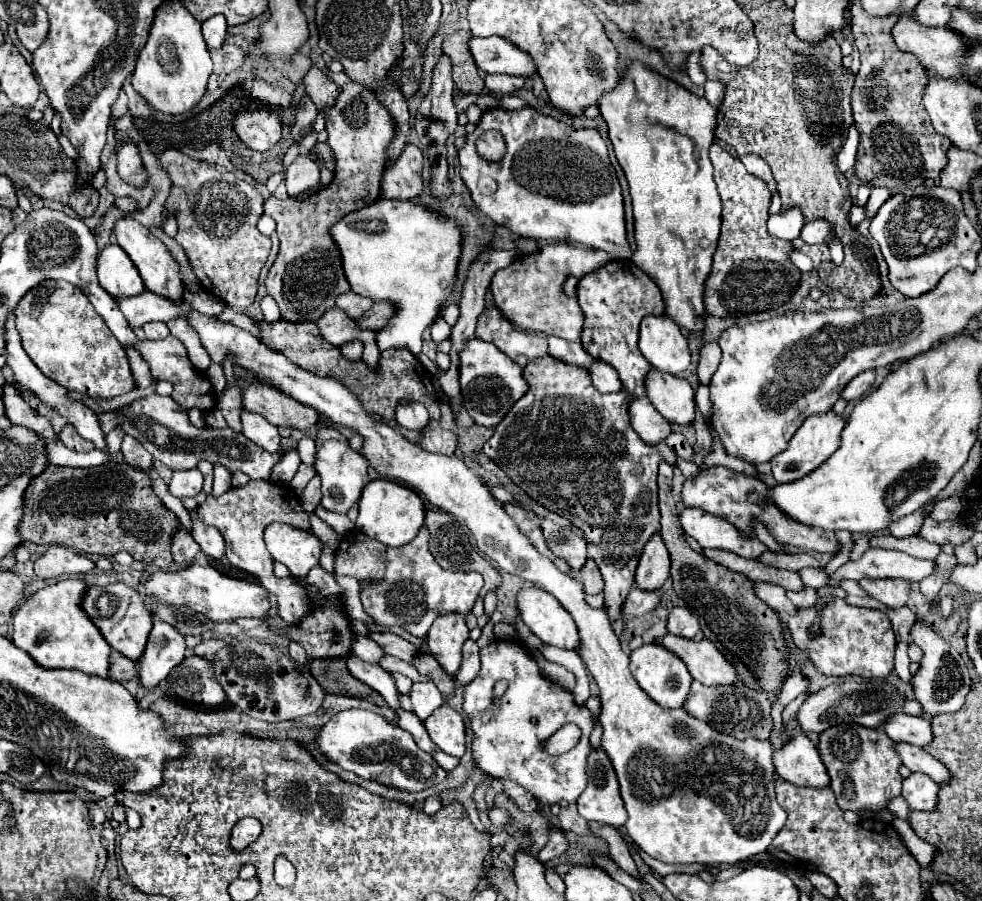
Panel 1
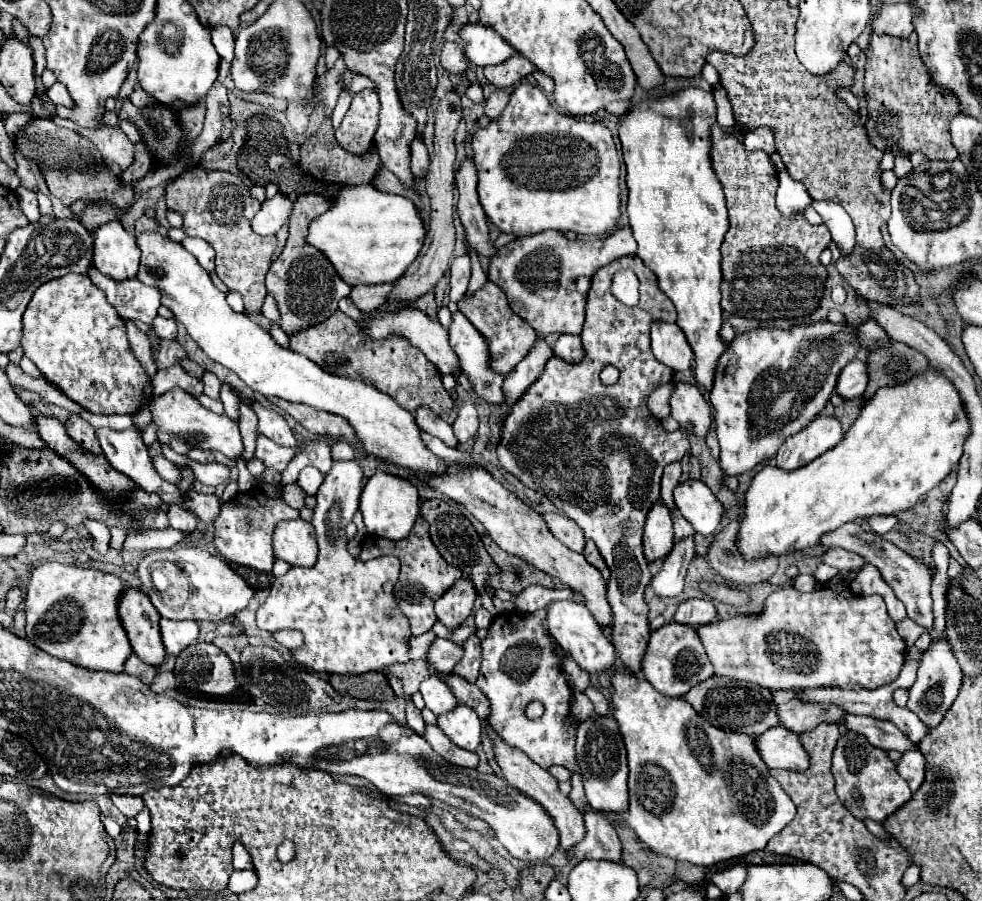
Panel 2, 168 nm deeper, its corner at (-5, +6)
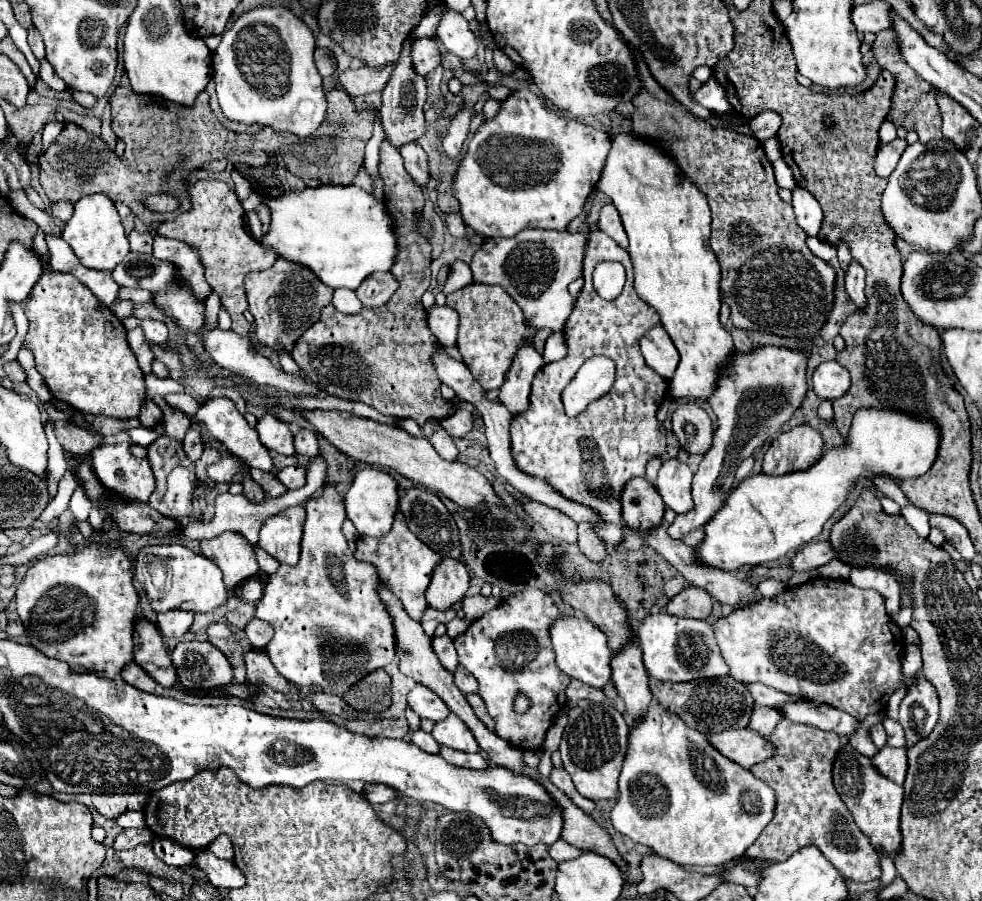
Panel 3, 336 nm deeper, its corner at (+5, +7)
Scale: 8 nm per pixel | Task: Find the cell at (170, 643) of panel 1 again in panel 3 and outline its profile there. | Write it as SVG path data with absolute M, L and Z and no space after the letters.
M165 612L157 614L157 626L163 638L181 638L193 624L193 612Z

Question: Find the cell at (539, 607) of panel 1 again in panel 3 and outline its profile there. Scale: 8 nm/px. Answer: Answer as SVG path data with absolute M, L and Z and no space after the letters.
M559 616L557 620L551 622L549 626L549 636L557 654L557 666L575 680L585 682L587 686L593 688L603 688L611 680L611 650L607 646L605 634L587 618L577 618L577 616Z

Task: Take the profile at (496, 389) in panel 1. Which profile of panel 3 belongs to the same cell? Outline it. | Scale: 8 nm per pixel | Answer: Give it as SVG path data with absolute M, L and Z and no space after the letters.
M433 306L433 312L427 316L429 330L437 338L437 342L445 348L457 346L457 326L459 326L459 316L453 308L449 306Z

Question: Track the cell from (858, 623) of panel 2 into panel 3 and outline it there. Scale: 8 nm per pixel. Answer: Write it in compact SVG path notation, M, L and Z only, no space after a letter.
M809 580L779 596L761 598L751 606L735 608L729 616L713 620L711 628L731 678L743 684L761 682L787 694L805 696L817 704L831 704L859 720L867 714L881 712L903 678L899 658L903 642L899 640L899 626L887 616L881 596L877 596L877 592L861 592L861 588L853 588L843 580Z

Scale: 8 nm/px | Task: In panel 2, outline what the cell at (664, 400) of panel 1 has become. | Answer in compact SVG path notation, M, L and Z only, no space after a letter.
M675 383L675 393L671 395L671 415L679 425L697 437L705 437L711 427L711 407L699 393L695 385Z

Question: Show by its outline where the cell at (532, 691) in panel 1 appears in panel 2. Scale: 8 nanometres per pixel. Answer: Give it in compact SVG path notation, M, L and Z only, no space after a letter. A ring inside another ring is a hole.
M539 609L529 615L499 613L481 639L481 675L477 687L491 701L489 727L509 743L527 753L543 769L551 765L563 765L569 771L579 771L575 759L575 729L567 729L565 719L569 715L569 695L573 691L563 677L563 649L553 641L545 629L547 611ZM533 699L545 705L545 713L537 721L525 717L525 707Z

